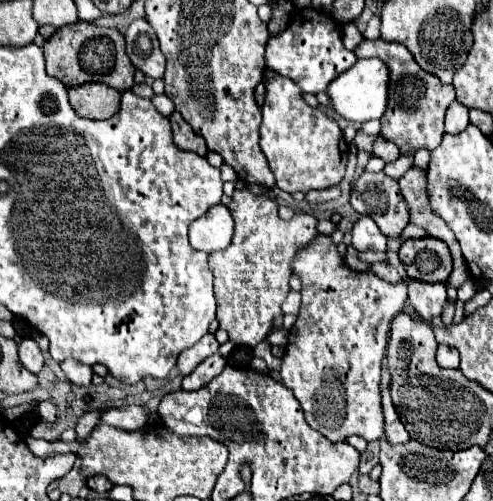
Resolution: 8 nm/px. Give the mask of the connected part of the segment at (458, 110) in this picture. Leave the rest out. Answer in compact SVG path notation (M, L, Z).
M455 101L445 113L445 133L449 131L461 133L467 125L469 125L469 109Z

